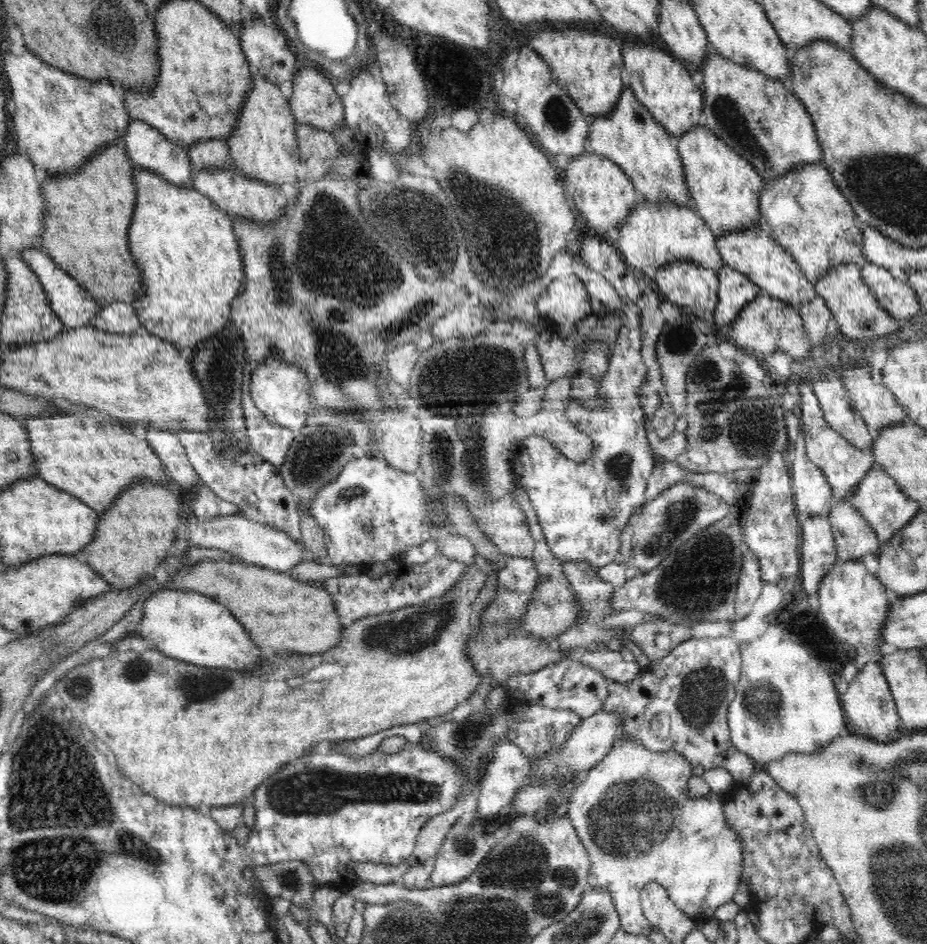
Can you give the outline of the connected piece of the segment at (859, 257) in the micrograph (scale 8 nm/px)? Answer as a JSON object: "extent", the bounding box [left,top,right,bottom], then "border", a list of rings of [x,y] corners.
{"extent":[758,163,866,285],"border":[[[821,163],[804,164],[774,178],[772,182],[764,181],[758,208],[763,224],[774,232],[775,242],[792,256],[813,285],[840,263],[866,264],[863,232],[857,225],[856,213]]]}

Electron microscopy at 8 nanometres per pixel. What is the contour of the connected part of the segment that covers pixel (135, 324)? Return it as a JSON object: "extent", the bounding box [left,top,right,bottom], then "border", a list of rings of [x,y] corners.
{"extent":[90,302,143,334],"border":[[[124,302],[100,306],[99,314],[90,320],[90,324],[98,330],[116,334],[135,334],[143,330],[135,308]]]}

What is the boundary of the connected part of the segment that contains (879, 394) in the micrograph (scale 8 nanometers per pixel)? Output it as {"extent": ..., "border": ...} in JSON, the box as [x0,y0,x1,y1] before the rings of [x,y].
{"extent":[842,366,907,438],"border":[[[869,366],[844,370],[842,380],[873,438],[878,436],[878,430],[907,420],[906,411],[898,404],[894,393],[883,384],[874,384]]]}

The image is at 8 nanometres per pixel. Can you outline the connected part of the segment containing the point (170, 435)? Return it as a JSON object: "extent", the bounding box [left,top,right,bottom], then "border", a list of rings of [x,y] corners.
{"extent":[146,428,203,492],"border":[[[148,428],[146,440],[160,457],[162,466],[170,478],[176,480],[182,488],[188,488],[193,492],[200,490],[200,486],[203,485],[200,475],[192,467],[184,445],[173,431]]]}

